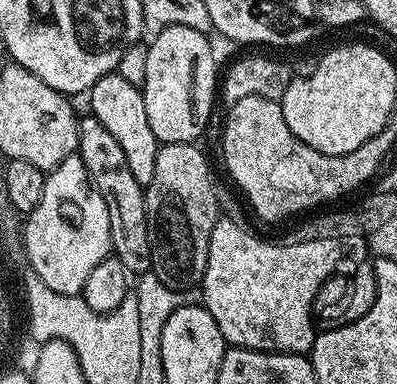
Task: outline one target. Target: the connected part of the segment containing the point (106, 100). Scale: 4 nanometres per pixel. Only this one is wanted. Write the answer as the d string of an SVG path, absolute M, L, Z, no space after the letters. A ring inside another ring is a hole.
M117 71L104 75L90 90L89 112L100 123L104 123L107 129L120 143L125 158L128 159L128 171L132 171L136 183L146 186L152 183L152 171L156 171L156 155L158 154L159 142L156 135L152 135L152 126L148 123L148 114L144 111L144 99L141 88L128 79L124 79Z

